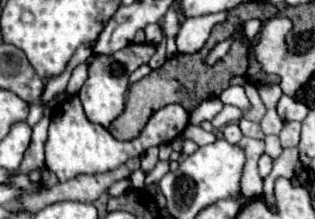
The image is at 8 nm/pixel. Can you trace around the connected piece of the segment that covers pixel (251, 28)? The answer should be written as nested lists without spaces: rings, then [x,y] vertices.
[[[252,19],[243,24],[243,31],[245,39],[253,40],[255,36],[261,31],[263,23],[258,19]]]

